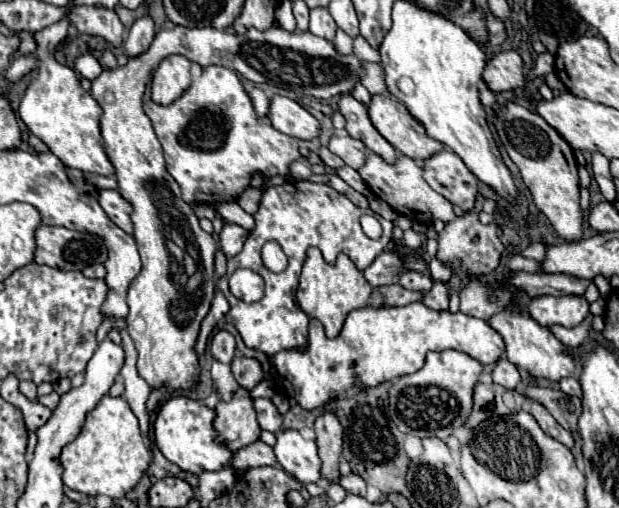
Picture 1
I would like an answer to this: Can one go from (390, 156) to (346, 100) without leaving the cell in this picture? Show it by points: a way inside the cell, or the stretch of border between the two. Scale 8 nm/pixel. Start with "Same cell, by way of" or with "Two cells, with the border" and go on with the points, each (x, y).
Same cell, by way of (374, 135), (362, 117)

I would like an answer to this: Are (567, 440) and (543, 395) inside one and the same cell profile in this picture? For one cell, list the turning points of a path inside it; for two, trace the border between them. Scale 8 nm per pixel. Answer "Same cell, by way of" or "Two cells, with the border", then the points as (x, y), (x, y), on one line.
Two cells, with the border (531, 400), (541, 402), (552, 413), (552, 416), (554, 416), (556, 422), (562, 428), (575, 435)

